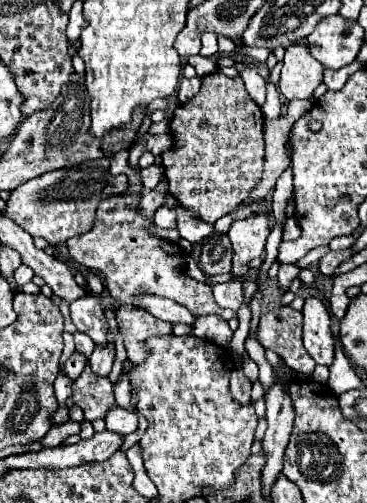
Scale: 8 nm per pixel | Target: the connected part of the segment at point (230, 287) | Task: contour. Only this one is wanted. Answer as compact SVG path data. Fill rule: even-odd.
M232 279L225 283L218 283L212 286L212 292L215 301L221 307L229 307L233 311L239 311L239 307L245 303L243 297L243 285L238 279ZM225 293L225 295L223 295ZM239 301L239 303L237 303Z

